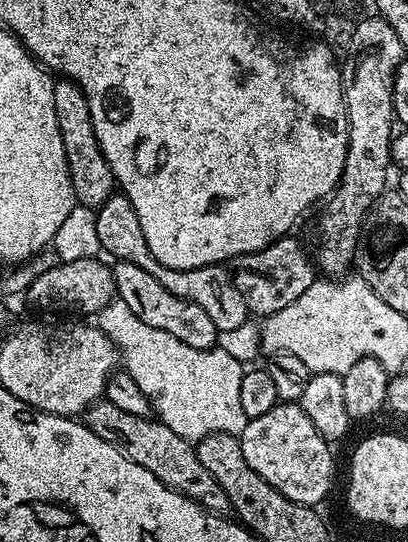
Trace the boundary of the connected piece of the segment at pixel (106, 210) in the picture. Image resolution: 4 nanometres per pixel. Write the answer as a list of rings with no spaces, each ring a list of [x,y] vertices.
[[[116,193],[109,197],[105,205],[99,207],[96,212],[97,236],[104,252],[112,255],[112,260],[129,265],[137,265],[145,269],[152,277],[157,277],[169,293],[176,297],[185,297],[185,301],[193,301],[213,320],[219,332],[225,329],[237,329],[249,322],[249,312],[245,297],[241,297],[241,289],[237,289],[235,276],[226,266],[198,267],[197,269],[169,269],[153,257],[149,249],[149,241],[145,241],[145,233],[141,233],[141,221],[137,221],[137,209],[125,198],[122,193]]]

